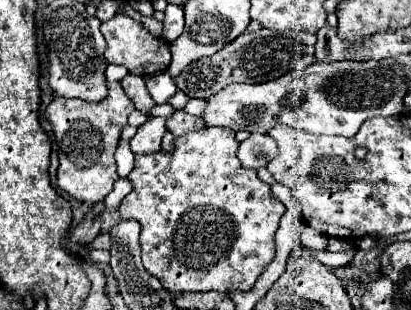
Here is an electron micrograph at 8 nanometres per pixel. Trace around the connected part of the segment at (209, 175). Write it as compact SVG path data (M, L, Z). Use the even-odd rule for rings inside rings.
M204 128L204 130L198 130L198 132L188 132L188 134L180 136L180 138L174 138L174 150L172 152L158 150L158 152L152 152L152 154L138 154L136 156L136 166L128 174L128 180L132 184L132 192L122 200L118 212L120 212L122 220L136 220L142 226L142 230L140 230L142 264L144 264L144 268L152 276L160 278L162 286L168 292L210 292L210 290L226 292L226 294L234 292L234 290L246 292L246 290L250 290L254 286L256 278L264 272L264 268L274 258L274 250L276 250L274 232L278 230L280 218L284 214L284 204L270 192L270 186L258 178L256 170L248 170L248 168L244 168L238 162L236 150L238 150L238 142L236 142L232 130L226 130L226 128Z

